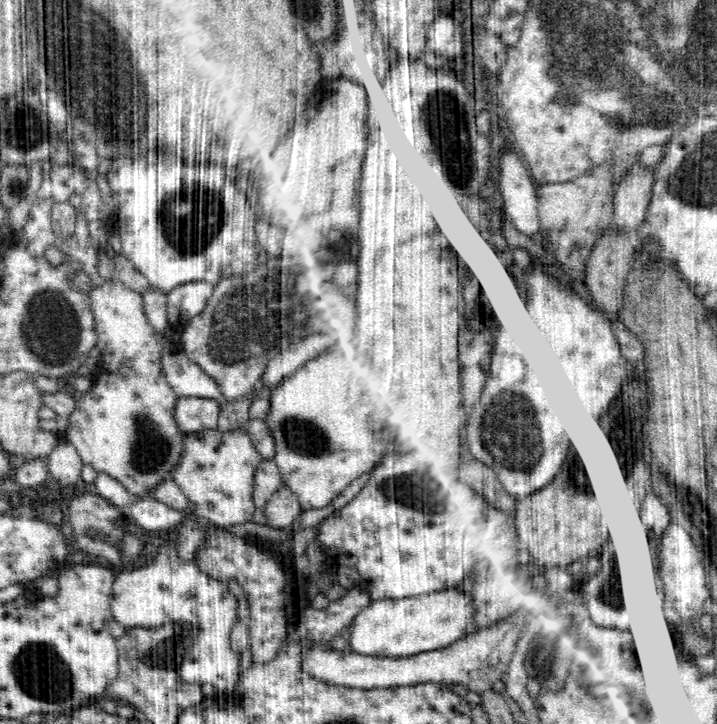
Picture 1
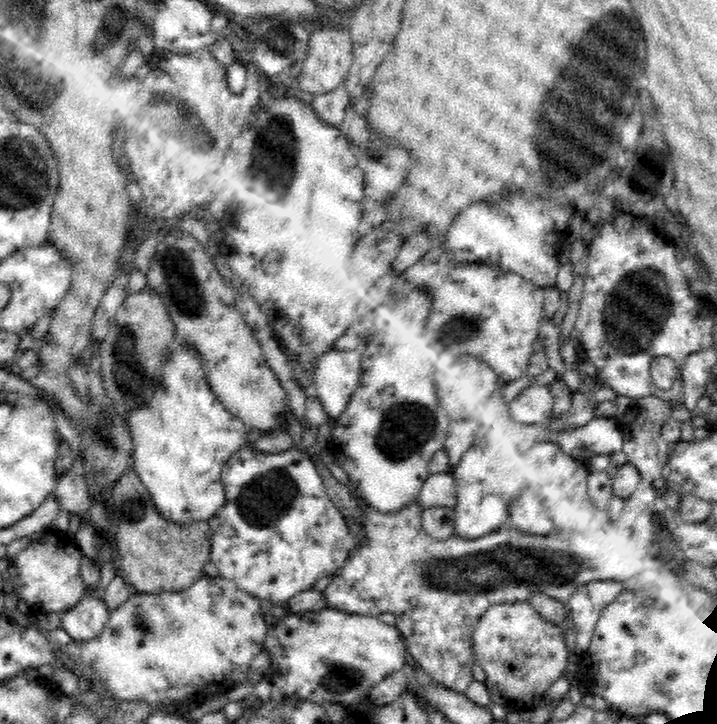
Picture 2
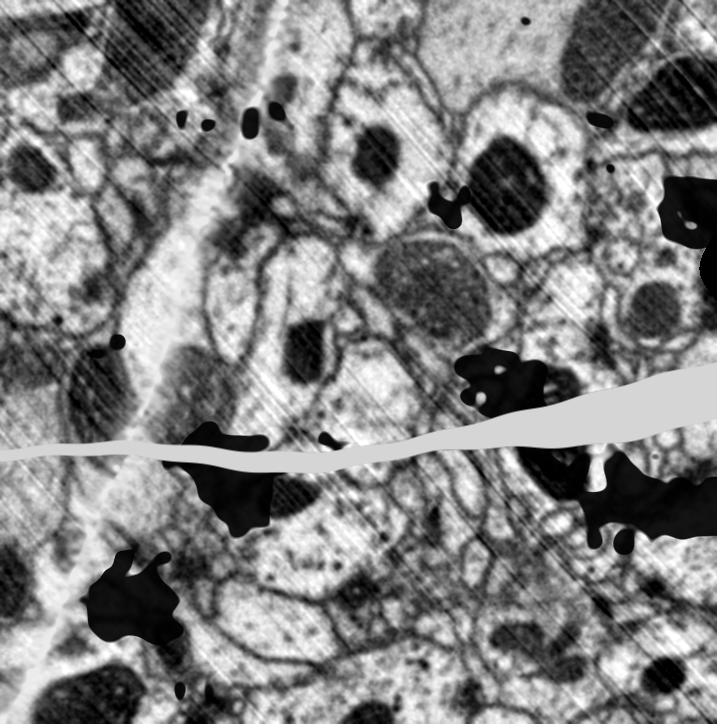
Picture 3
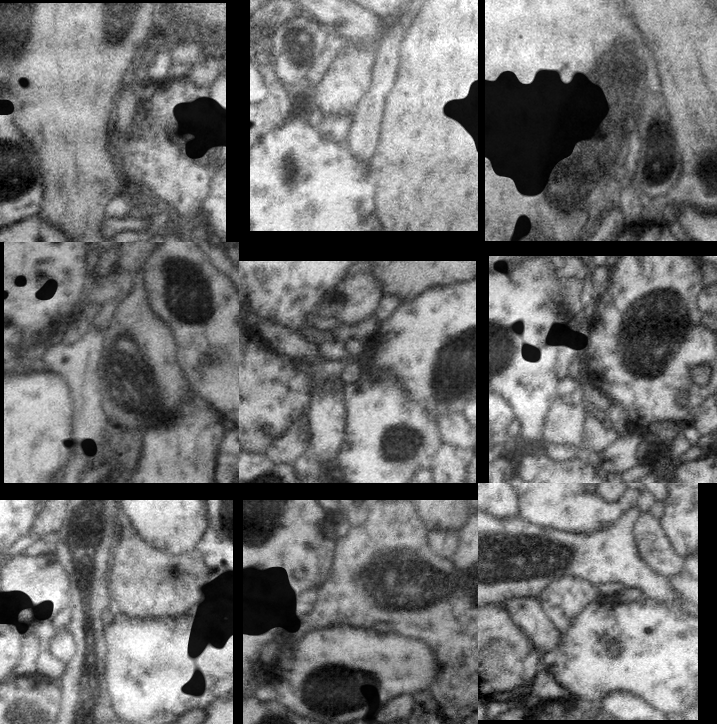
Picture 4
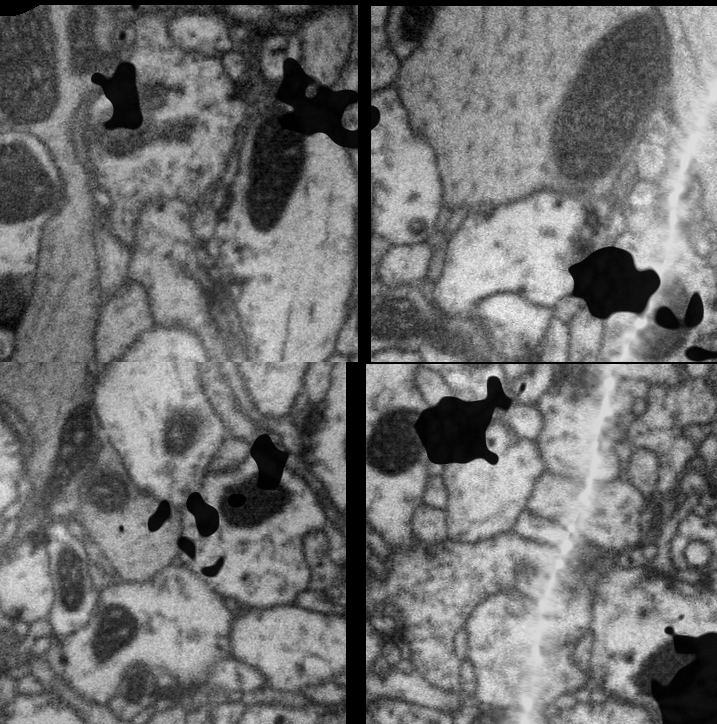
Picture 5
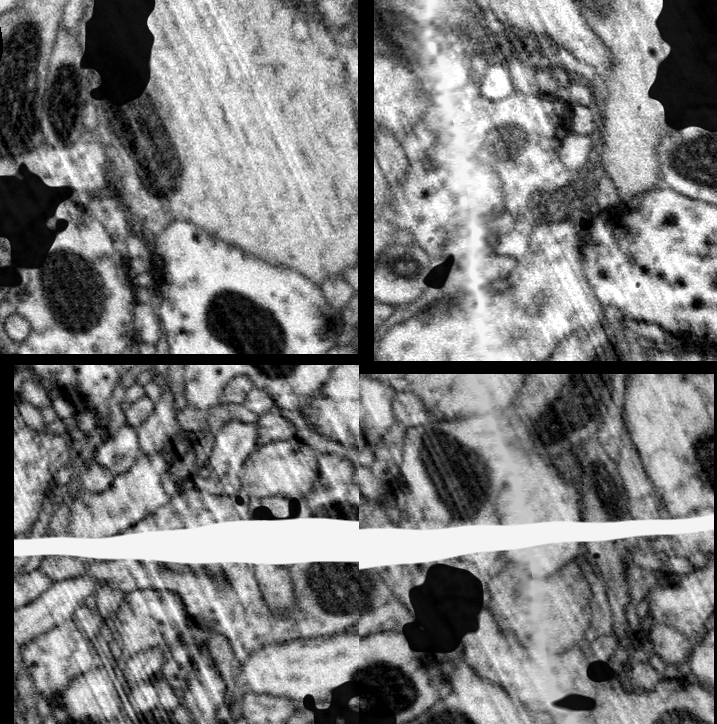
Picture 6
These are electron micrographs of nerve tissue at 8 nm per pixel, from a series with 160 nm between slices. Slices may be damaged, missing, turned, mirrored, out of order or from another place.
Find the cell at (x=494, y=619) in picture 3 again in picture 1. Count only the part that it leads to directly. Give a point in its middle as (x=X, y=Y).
(x=148, y=660)

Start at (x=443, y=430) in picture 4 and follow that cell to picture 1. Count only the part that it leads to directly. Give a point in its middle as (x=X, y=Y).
(x=289, y=361)

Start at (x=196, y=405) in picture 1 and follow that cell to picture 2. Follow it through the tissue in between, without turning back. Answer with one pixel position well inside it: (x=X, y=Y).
(x=534, y=405)

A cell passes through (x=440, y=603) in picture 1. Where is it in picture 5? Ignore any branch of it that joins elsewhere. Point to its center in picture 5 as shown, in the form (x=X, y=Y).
(x=295, y=648)

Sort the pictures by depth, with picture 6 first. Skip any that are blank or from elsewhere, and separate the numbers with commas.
6, 4, 2, 5, 1, 3

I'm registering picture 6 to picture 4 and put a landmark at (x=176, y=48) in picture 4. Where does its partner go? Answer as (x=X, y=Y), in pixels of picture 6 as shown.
(x=543, y=36)

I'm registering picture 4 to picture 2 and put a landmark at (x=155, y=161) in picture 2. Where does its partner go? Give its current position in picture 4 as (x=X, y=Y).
(x=133, y=161)

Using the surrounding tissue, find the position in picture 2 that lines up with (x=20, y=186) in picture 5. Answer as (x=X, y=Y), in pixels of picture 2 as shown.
(x=31, y=179)

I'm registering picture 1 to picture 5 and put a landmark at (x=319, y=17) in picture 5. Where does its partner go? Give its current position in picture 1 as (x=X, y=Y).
(x=402, y=8)

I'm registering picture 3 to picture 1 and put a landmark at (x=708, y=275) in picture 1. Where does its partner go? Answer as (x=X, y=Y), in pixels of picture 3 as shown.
(x=16, y=258)

